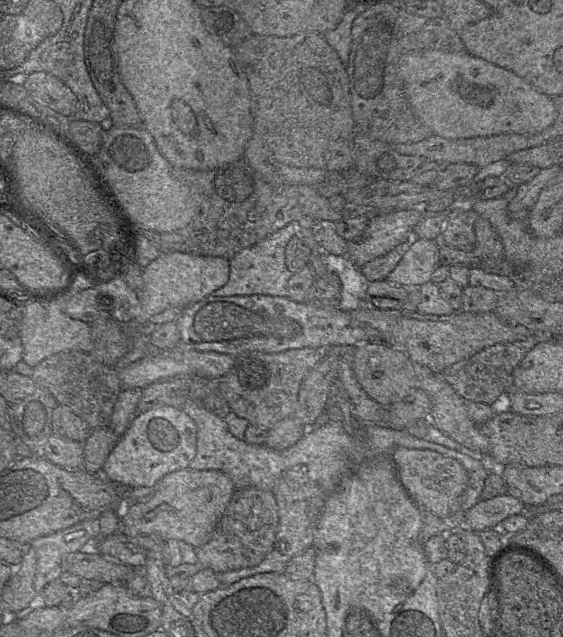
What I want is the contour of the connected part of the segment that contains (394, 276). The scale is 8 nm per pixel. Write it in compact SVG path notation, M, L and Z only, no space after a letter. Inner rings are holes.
M416 240L385 280L406 288L419 288L426 284L439 266L441 245L444 245L441 240Z

